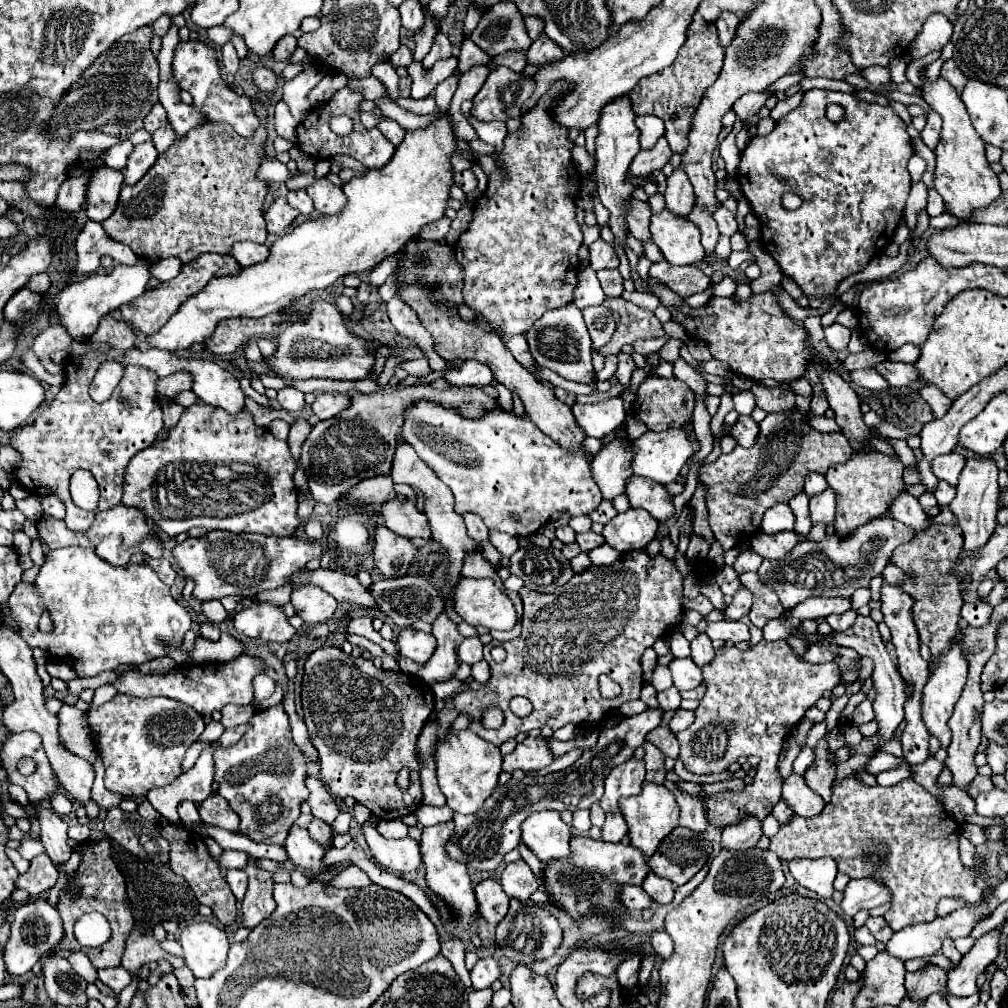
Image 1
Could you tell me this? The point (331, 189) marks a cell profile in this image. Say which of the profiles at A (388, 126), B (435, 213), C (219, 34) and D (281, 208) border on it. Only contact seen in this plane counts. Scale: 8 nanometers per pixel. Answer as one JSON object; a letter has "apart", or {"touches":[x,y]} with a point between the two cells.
{"A":"apart","B":{"touches":[338,211]},"C":"apart","D":"apart"}

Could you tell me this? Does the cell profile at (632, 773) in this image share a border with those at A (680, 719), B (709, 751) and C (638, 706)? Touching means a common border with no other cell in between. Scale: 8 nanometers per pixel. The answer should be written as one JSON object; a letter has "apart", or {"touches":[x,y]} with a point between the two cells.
{"A":"apart","B":"apart","C":"apart"}

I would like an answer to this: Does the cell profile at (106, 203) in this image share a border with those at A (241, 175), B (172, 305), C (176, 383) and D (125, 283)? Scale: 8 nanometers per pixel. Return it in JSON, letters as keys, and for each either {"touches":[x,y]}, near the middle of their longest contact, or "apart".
{"A":{"touches":[116,203]},"B":"apart","C":"apart","D":"apart"}

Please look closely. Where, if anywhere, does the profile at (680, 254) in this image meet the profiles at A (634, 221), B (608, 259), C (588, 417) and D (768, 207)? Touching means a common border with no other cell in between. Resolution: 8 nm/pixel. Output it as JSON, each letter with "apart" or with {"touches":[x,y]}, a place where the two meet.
{"A":{"touches":[648,227]},"B":"apart","C":"apart","D":"apart"}

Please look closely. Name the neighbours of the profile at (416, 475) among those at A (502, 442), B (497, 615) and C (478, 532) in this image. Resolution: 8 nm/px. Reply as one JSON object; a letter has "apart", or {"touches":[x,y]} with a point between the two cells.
{"A":{"touches":[434,474]},"B":{"touches":[454,585]},"C":{"touches":[469,535]}}

